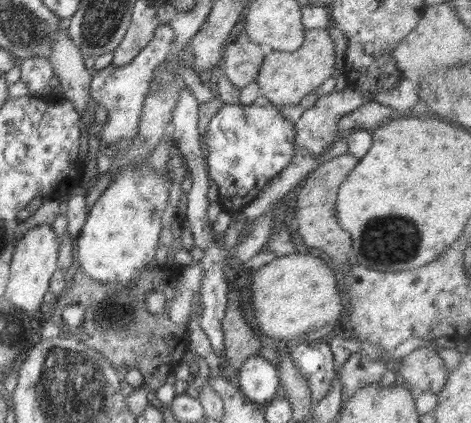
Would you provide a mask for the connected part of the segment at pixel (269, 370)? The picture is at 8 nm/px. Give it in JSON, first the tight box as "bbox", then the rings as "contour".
{"bbox":[238,354,280,406],"contour":[[[259,354],[248,357],[238,374],[240,391],[259,406],[273,399],[280,384],[278,369]]]}

